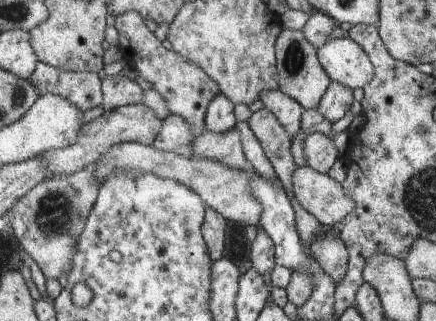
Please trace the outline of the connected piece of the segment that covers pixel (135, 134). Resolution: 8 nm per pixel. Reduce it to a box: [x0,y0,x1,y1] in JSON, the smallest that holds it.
[38,104,163,176]

